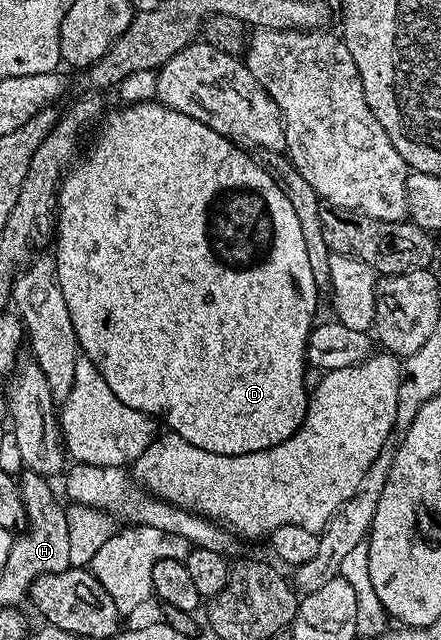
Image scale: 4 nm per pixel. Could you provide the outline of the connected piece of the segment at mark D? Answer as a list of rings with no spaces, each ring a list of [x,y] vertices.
[[[150,100],[130,104],[123,112],[107,111],[90,153],[86,157],[83,155],[58,185],[58,245],[52,249],[52,255],[64,302],[68,302],[68,314],[72,314],[79,349],[85,359],[91,360],[96,370],[100,370],[112,394],[116,394],[124,406],[132,406],[132,410],[140,410],[159,421],[162,419],[167,424],[165,427],[184,438],[184,442],[217,456],[268,450],[296,434],[306,417],[308,403],[306,343],[316,323],[314,311],[318,308],[320,293],[312,278],[312,266],[308,266],[300,221],[296,218],[296,210],[292,210],[292,202],[284,198],[284,190],[280,190],[276,181],[251,158],[249,151],[216,134],[216,130],[197,118],[188,118],[188,114],[180,114]]]

